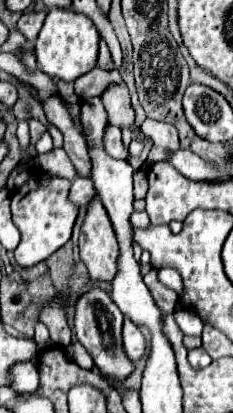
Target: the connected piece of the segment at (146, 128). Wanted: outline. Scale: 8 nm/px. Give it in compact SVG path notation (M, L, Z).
M145 120L141 124L141 130L153 140L153 148L149 152L147 164L153 164L157 160L165 160L167 150L177 150L179 148L179 138L177 130L173 124L167 122L157 122L157 120Z

